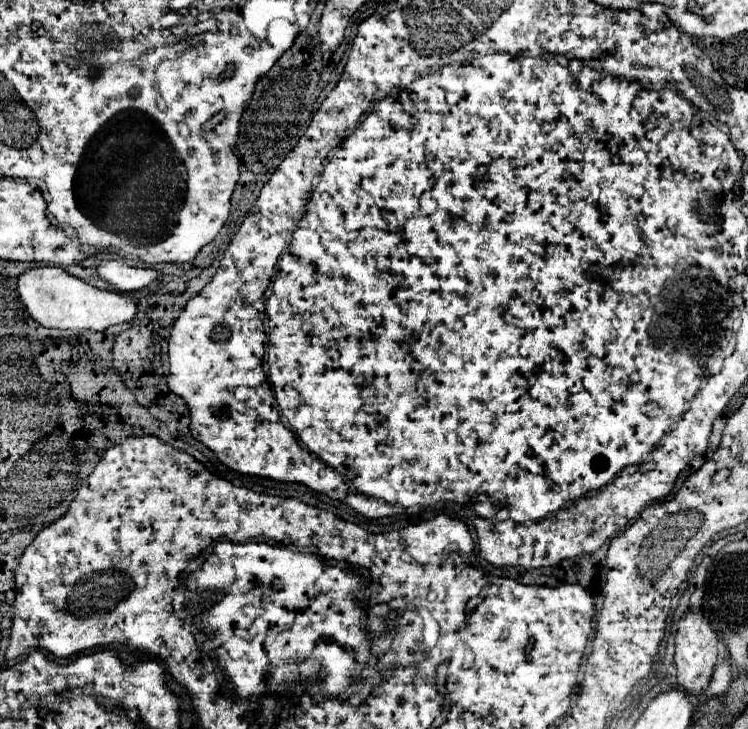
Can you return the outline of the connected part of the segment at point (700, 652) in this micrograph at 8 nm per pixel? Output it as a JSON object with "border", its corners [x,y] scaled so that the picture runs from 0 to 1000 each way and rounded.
{"border":[[[917,838],[917,844],[906,855],[906,868],[904,868],[901,909],[906,918],[906,926],[904,926],[906,942],[920,953],[939,953],[939,948],[947,942],[952,931],[955,915],[957,915],[957,898],[960,898],[960,874],[955,863],[949,863],[939,841]]]}

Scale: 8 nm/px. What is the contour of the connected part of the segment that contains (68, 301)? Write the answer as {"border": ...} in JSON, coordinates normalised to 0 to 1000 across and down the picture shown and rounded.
{"border":[[[83,366],[35,369],[24,380],[24,402],[37,429],[45,435],[45,440],[51,440],[56,449],[64,449],[64,451],[139,454],[147,446],[174,440],[182,429],[179,410],[152,402],[152,399],[136,399],[131,394],[123,394],[120,388],[99,377],[91,377]]]}

